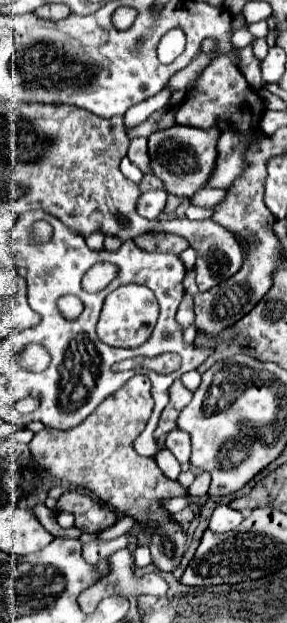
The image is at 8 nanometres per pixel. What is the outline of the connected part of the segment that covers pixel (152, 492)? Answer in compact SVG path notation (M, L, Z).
M143 373L135 375L123 389L103 401L81 425L68 431L44 427L35 433L29 449L33 459L53 479L81 487L113 507L119 515L131 517L137 523L147 523L151 531L149 551L153 563L161 571L173 571L181 563L185 551L185 533L173 521L171 513L161 507L161 501L185 497L187 489L179 481L167 479L163 471L159 471L155 459L141 457L133 449L133 441L141 435L151 417L153 397L149 389L149 377Z

